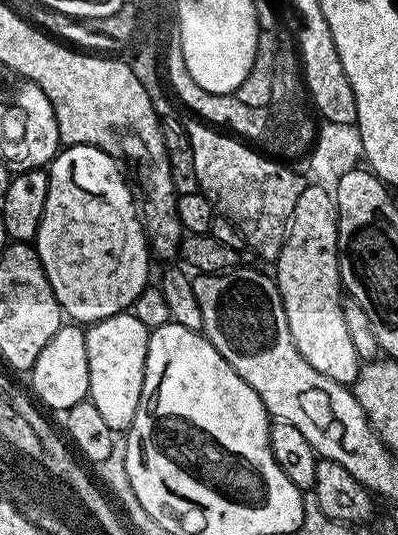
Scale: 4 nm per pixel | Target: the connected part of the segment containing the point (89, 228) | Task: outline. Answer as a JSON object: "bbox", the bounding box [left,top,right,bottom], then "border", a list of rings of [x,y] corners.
{"bbox":[34,144,150,326],"border":[[[70,144],[57,153],[47,169],[46,210],[34,247],[61,313],[81,326],[129,311],[138,294],[150,284],[150,245],[144,237],[142,216],[132,205],[133,189],[130,184],[128,189],[116,168],[117,161],[101,148]]]}

